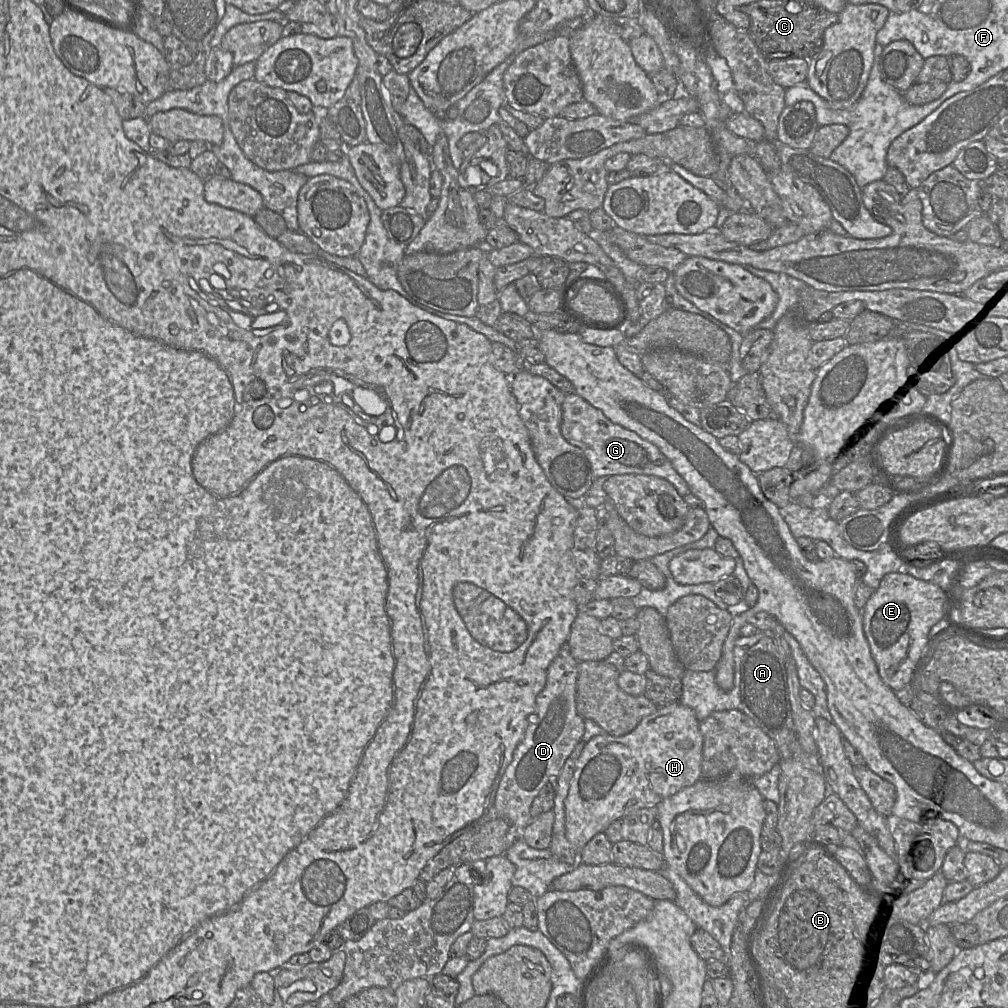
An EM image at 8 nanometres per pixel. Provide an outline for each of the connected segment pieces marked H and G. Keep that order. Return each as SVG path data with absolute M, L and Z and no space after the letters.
M681 702L672 703L659 707L654 713L644 717L634 730L623 736L612 736L609 734L597 735L591 738L586 745L576 763L574 775L572 777L568 795L565 799L565 827L566 837L572 846L580 852L581 849L598 833L605 829L614 821L622 819L630 813L647 807L656 807L663 799L672 796L682 789L695 784L702 778L702 755L703 736L700 731L700 722L693 709L683 705Z
M575 392L565 394L564 397L561 434L568 443L583 451L594 479L619 474L653 475L669 481L682 497L690 492L685 480L657 446L635 432L611 422L601 410Z

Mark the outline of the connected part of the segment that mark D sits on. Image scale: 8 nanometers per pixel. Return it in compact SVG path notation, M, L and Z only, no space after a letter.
M563 645L547 669L546 684L536 698L536 711L528 716L529 724L522 740L513 752L511 763L506 768L496 791L494 807L497 818L511 821L519 830L523 830L532 820L530 808L535 797L551 780L559 776L565 761L577 743L582 740L585 729L584 719L576 709L578 680L578 661L571 655L567 645Z

